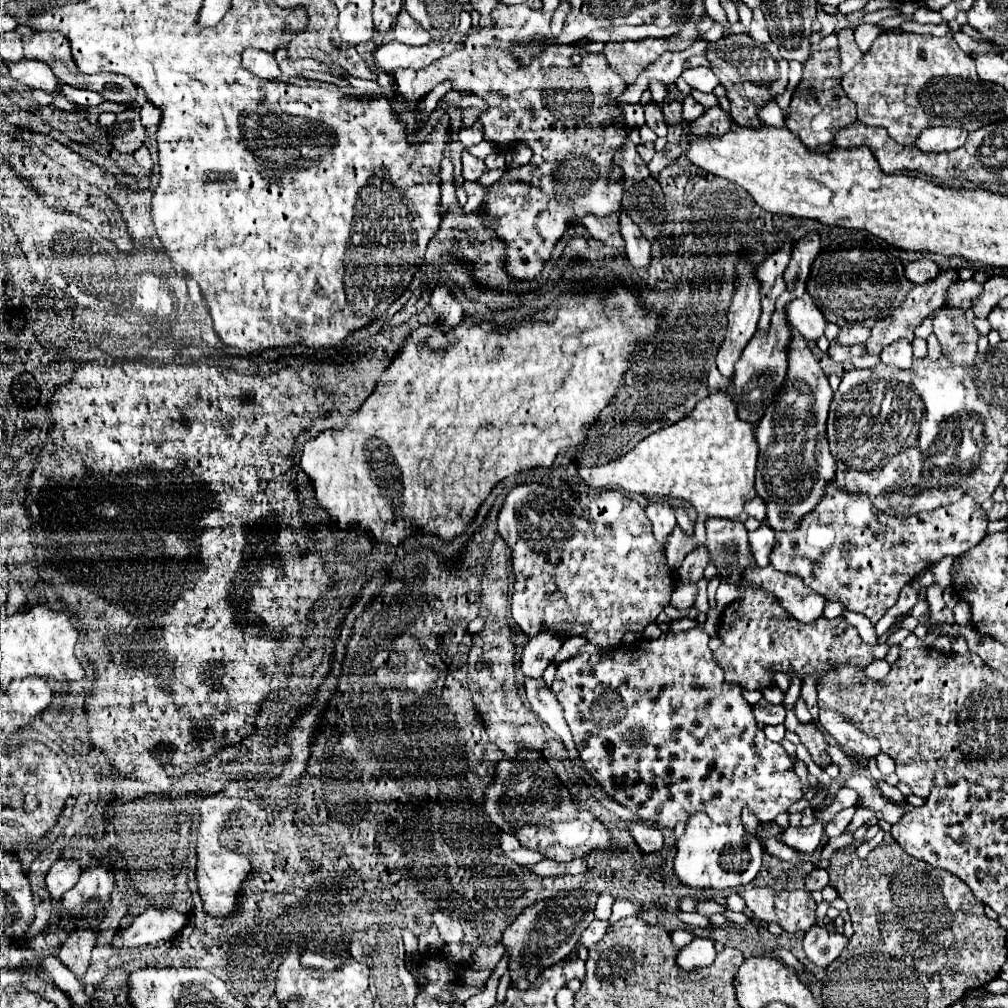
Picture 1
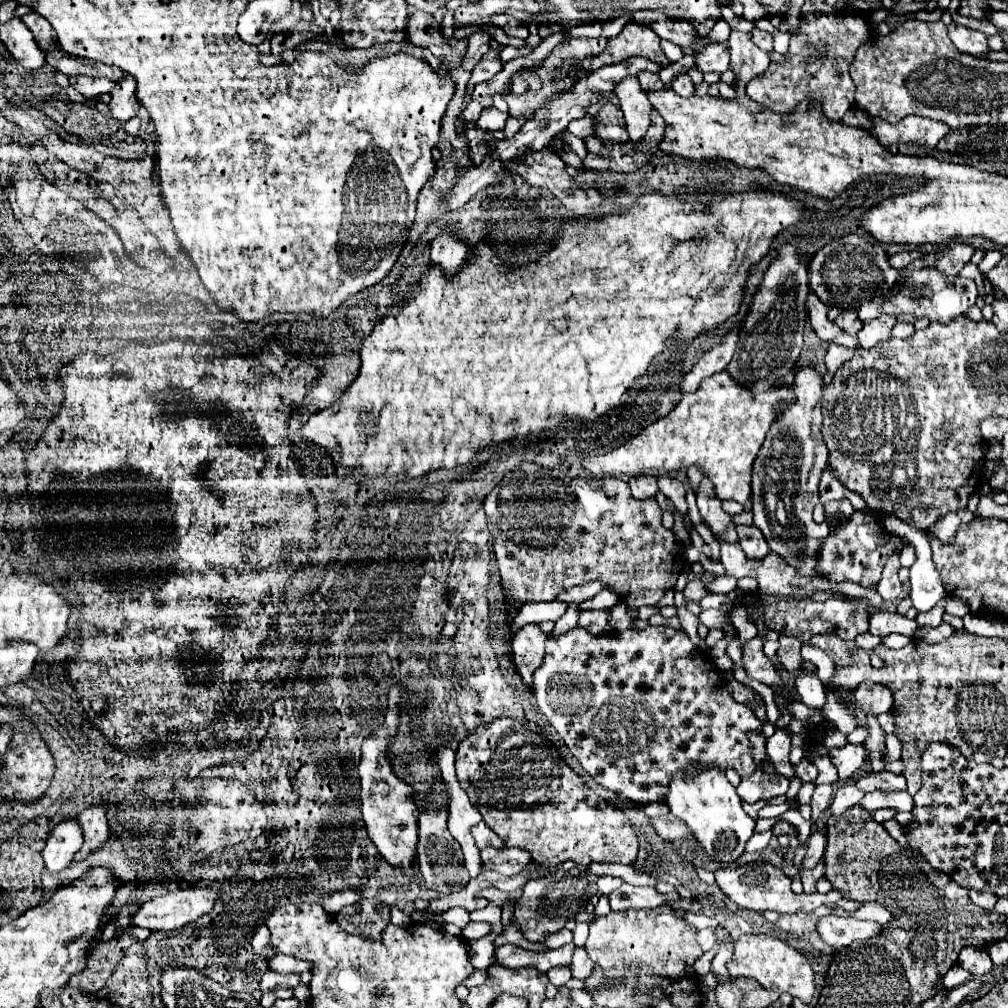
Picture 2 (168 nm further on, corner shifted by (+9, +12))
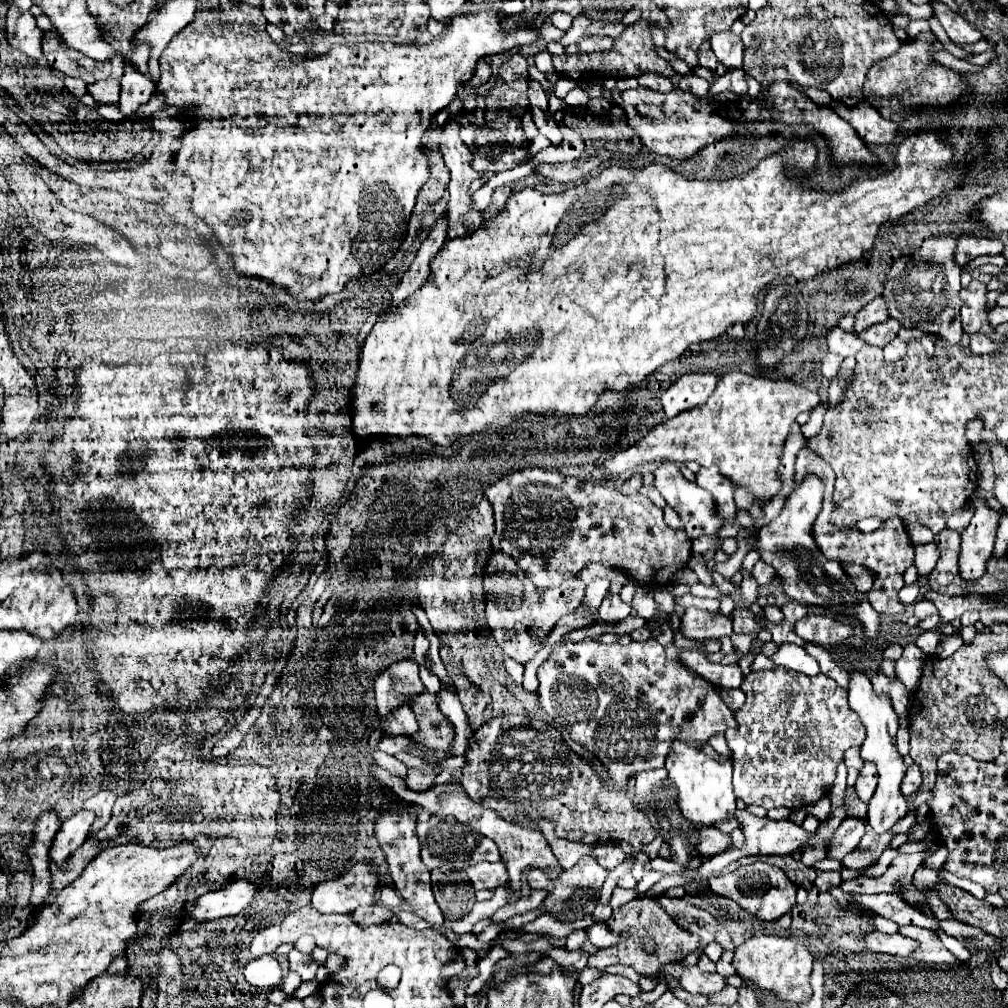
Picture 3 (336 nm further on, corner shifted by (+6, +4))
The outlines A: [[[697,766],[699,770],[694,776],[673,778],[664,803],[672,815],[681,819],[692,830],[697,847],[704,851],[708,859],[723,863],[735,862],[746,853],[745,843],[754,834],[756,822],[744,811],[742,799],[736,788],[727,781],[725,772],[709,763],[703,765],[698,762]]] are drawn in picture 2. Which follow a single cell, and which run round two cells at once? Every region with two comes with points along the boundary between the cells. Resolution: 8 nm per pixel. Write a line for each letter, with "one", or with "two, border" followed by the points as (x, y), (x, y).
A: one

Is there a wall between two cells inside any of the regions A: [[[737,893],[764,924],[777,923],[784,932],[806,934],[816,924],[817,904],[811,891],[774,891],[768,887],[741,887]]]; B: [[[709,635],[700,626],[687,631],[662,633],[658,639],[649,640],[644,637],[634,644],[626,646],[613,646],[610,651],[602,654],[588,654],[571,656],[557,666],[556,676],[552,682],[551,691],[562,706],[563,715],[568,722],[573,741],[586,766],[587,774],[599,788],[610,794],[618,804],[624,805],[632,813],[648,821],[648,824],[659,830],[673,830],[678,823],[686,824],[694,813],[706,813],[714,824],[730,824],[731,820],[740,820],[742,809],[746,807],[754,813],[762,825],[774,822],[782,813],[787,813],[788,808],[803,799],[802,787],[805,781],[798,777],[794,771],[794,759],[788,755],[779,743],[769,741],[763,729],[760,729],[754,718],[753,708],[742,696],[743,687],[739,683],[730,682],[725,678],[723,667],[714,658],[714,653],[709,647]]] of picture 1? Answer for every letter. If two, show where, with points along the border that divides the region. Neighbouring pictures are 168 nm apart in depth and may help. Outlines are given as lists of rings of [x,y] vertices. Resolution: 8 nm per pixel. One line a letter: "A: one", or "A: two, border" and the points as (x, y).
A: one
B: one

